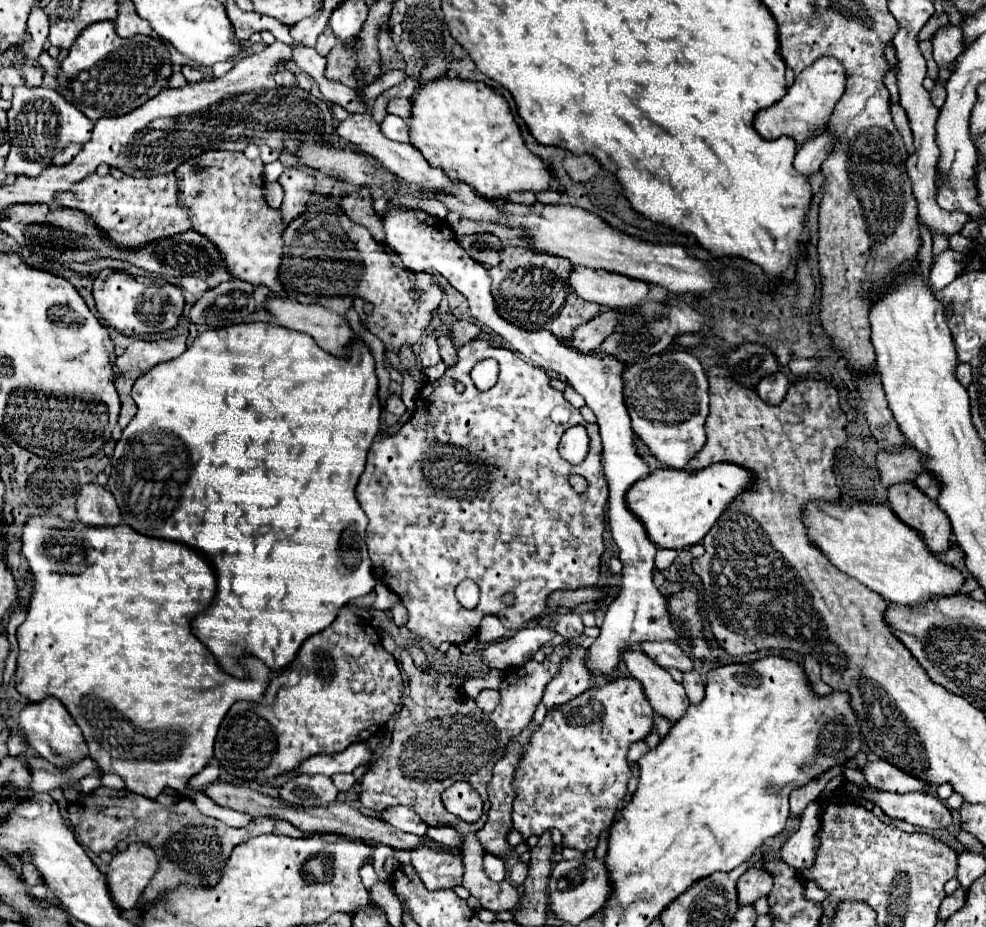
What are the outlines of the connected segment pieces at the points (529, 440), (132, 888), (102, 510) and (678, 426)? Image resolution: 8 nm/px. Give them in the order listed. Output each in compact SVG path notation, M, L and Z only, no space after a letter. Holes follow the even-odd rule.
M471 340L467 342L465 346L461 346L457 350L457 364L455 366L449 366L445 370L445 374L435 380L435 382L425 382L417 394L419 398L415 400L415 410L411 414L411 418L401 426L401 430L397 434L391 434L391 436L375 436L373 440L373 446L369 450L369 456L367 456L367 466L365 466L365 472L361 474L359 478L359 484L357 484L357 500L361 504L361 508L365 510L367 518L369 518L369 526L367 526L367 548L369 548L369 558L373 562L373 574L379 582L383 582L385 586L389 586L395 594L399 594L401 598L401 604L407 608L409 612L409 622L407 622L407 628L427 640L429 644L441 644L441 642L451 642L451 644L463 644L467 640L471 640L481 624L481 620L485 616L497 616L503 626L507 630L521 630L521 628L527 628L531 626L535 620L539 620L539 616L545 612L547 608L547 598L549 594L553 594L555 590L577 590L577 588L585 588L585 586L597 586L597 580L599 580L599 570L601 570L601 556L605 552L605 530L607 530L607 522L605 522L605 516L603 516L603 506L605 506L605 478L603 478L603 472L601 472L601 442L599 442L599 428L597 424L589 424L583 420L581 412L577 408L573 408L561 390L555 390L551 386L551 376L537 368L537 366L531 366L527 362L523 362L521 358L517 358L517 354L513 350L507 350L507 348L499 348L499 346L493 346L489 344L487 340ZM483 358L495 358L499 362L499 380L497 384L483 392L479 388L475 388L473 380L471 380L471 368L481 362ZM555 406L565 406L569 412L571 412L571 418L569 422L565 424L555 424L551 420L551 410ZM573 424L583 424L589 432L589 438L593 440L591 442L591 456L587 456L585 462L581 462L579 466L571 466L567 464L559 452L557 452L557 444L559 442L551 442L551 440L559 440L561 432L567 430L567 426L573 426ZM571 474L579 474L583 478L587 478L589 482L589 490L585 494L577 494L571 484L569 484L569 476ZM465 578L473 580L479 590L481 590L481 600L477 604L477 608L465 608L459 604L459 600L455 598L455 588L459 582L463 582ZM505 594L513 594L513 604L505 604L503 602L503 596Z
M133 842L127 846L127 850L117 852L107 874L115 904L119 904L123 910L135 908L141 892L145 890L147 882L151 882L157 868L159 862L155 858L155 850L143 842Z
M85 484L77 496L77 518L91 526L117 526L121 522L119 506L109 490L99 484Z
M661 352L633 362L625 374L625 404L633 432L649 446L651 454L671 468L685 468L703 448L705 420L709 414L707 376L689 352Z

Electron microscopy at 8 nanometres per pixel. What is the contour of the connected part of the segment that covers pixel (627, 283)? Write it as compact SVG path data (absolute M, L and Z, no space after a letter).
M573 266L569 284L575 288L579 298L597 302L605 308L631 308L639 306L649 296L649 284L623 274L607 270L591 270Z

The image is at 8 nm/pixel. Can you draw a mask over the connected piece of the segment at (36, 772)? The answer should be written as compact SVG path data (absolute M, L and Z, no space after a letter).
M25 756L27 766L33 774L31 778L31 790L33 792L51 792L55 788L67 790L79 786L79 778L85 778L87 774L99 774L99 766L91 762L91 758L83 758L83 762L77 762L75 766L67 766L67 770L59 770L51 766L45 758L39 756Z

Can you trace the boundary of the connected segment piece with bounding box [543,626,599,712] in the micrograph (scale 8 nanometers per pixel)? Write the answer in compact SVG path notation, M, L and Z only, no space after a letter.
M593 626L593 628L585 628L585 632L579 638L571 640L571 656L563 660L561 672L549 682L545 690L543 704L547 712L561 708L563 704L577 698L579 694L583 694L587 688L593 686L591 676L587 674L587 668L585 668L585 650L591 646L591 642L597 636L599 636L599 630L595 630Z

